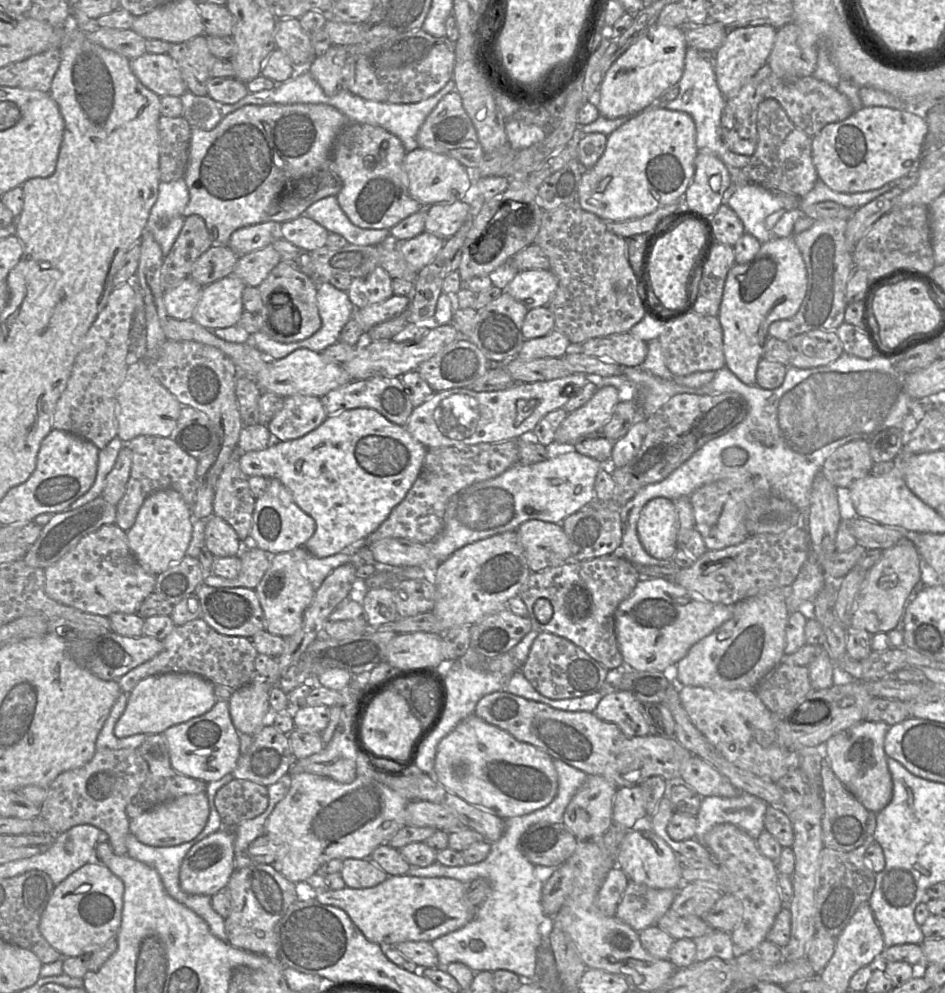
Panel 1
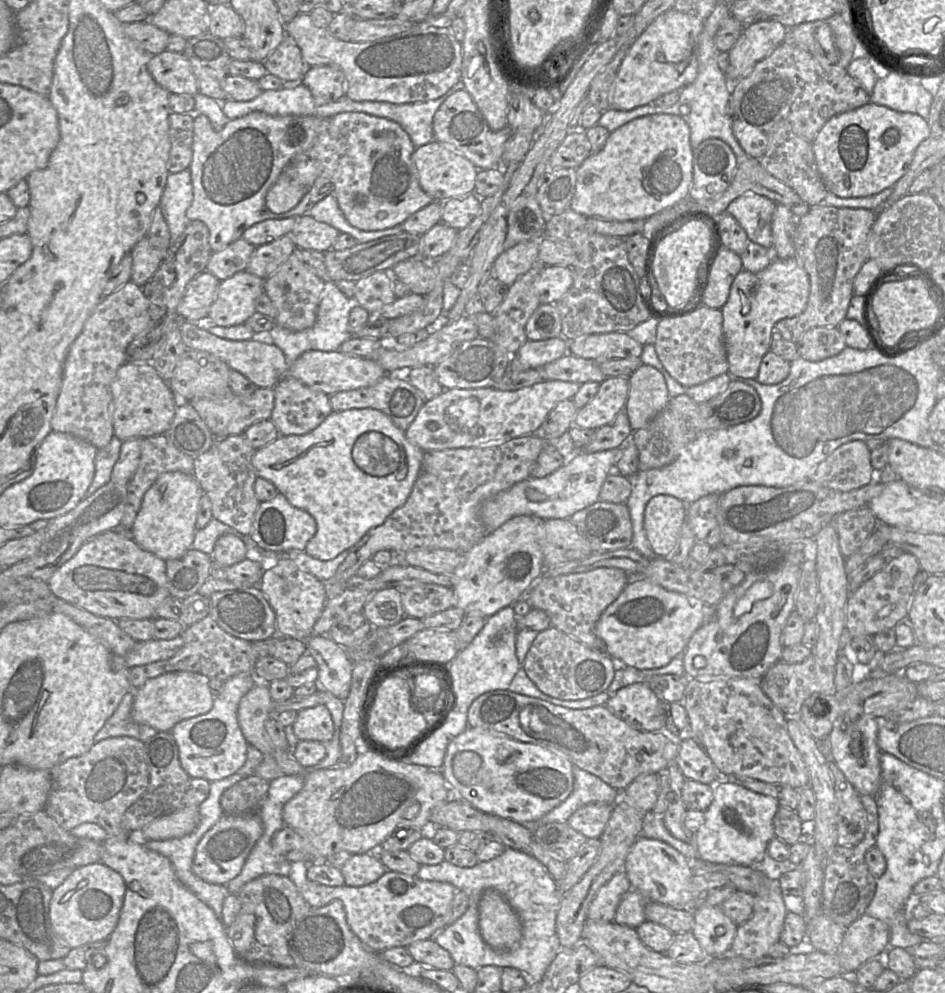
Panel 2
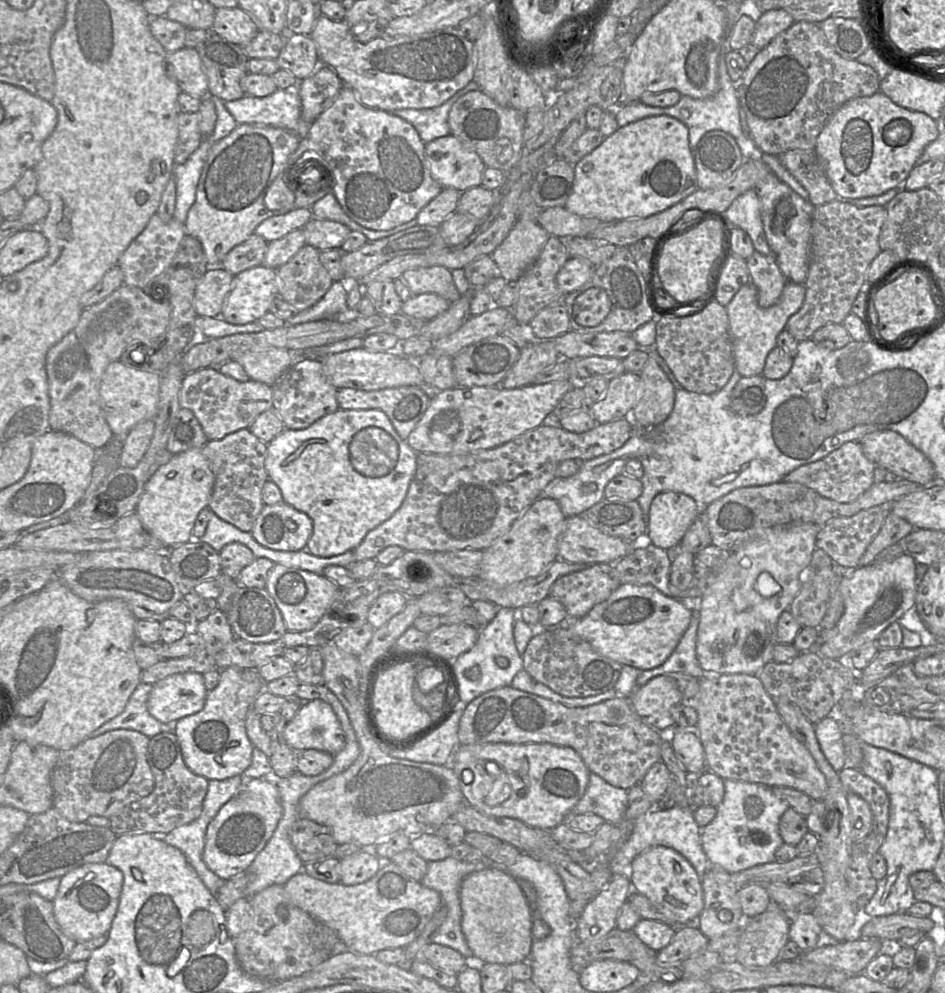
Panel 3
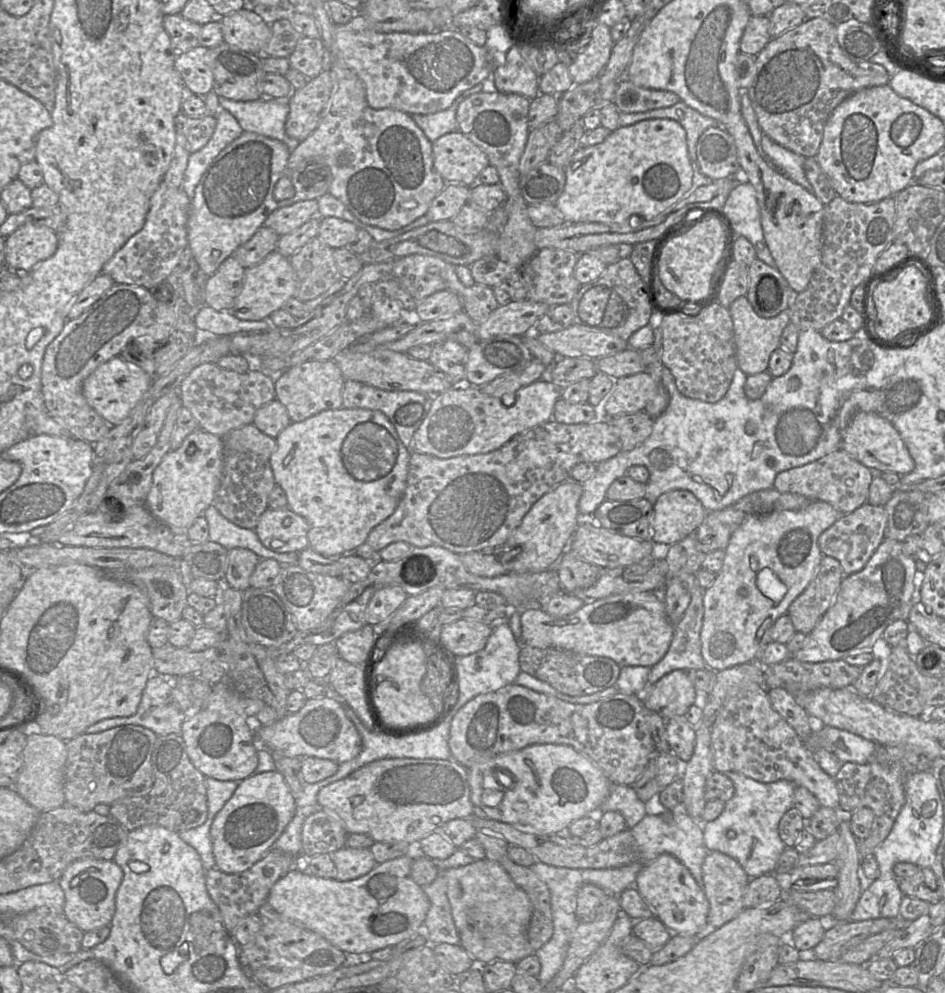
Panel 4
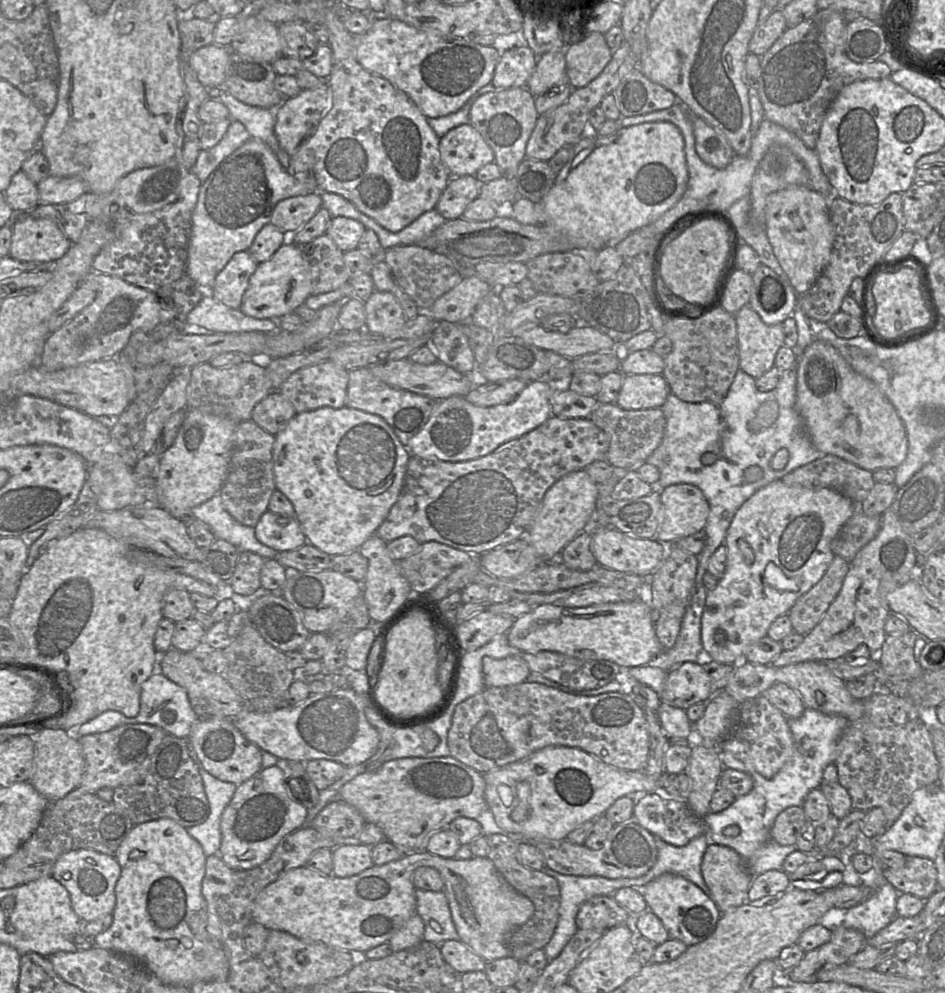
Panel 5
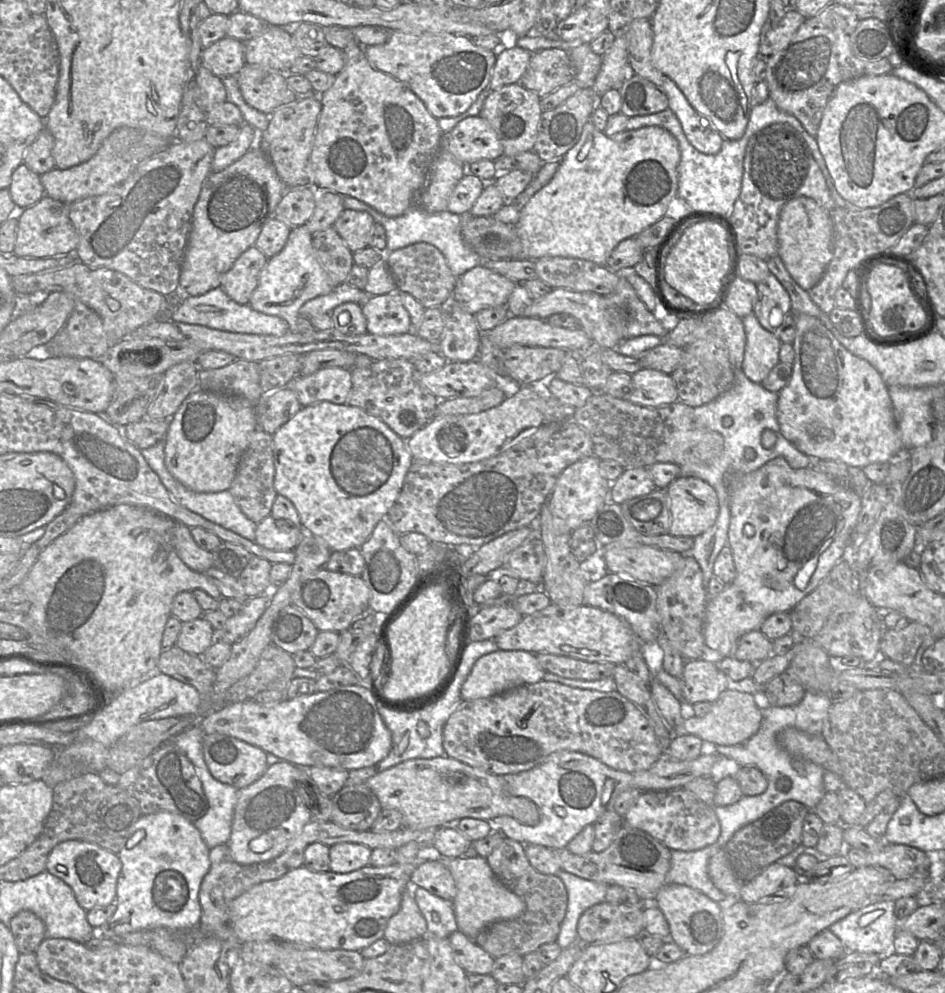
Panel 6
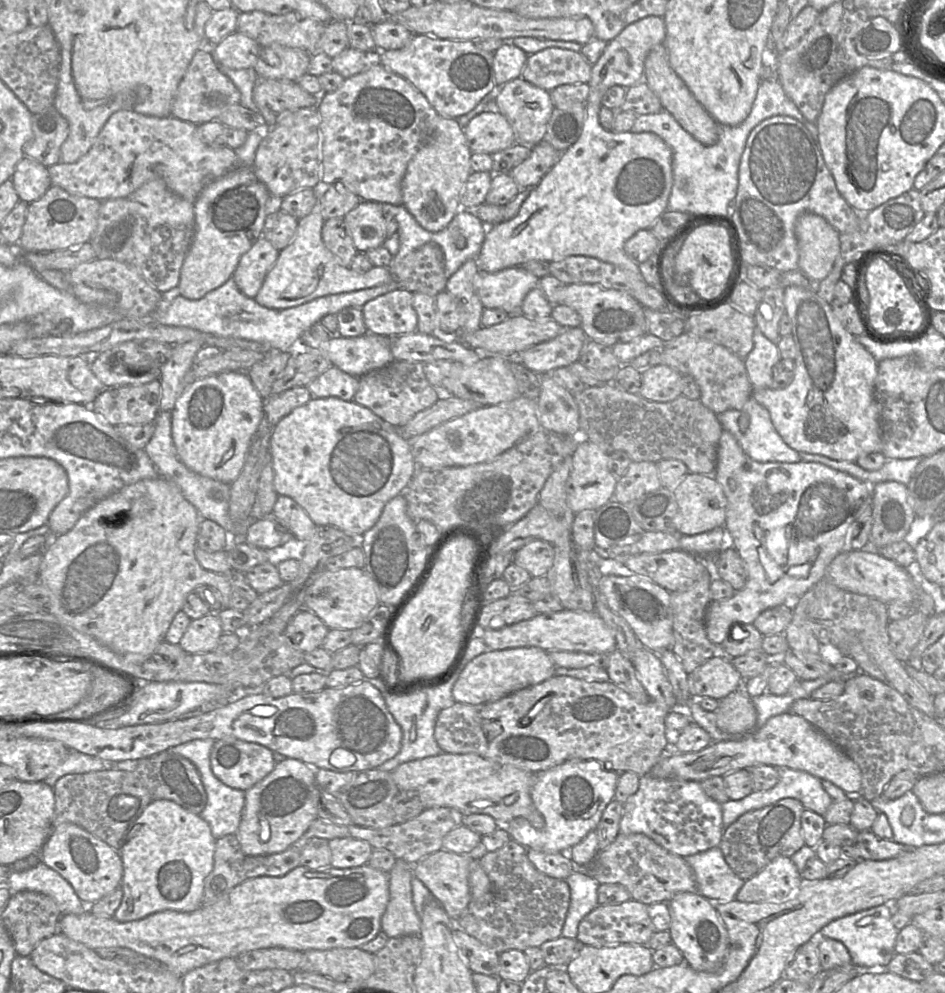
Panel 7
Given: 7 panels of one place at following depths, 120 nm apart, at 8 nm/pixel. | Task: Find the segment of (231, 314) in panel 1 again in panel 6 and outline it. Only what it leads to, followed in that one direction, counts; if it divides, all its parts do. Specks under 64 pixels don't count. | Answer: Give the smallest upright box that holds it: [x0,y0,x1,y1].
[248,224,334,333]

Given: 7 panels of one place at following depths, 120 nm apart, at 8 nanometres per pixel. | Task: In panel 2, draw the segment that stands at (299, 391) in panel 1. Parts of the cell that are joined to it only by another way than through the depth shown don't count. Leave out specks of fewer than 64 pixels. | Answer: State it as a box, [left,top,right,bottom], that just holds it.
[286,350,387,396]

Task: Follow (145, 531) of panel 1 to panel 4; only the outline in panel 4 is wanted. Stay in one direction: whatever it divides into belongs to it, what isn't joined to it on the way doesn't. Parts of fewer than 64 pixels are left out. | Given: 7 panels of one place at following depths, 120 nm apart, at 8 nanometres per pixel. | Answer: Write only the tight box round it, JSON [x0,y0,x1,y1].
[145,428,223,531]

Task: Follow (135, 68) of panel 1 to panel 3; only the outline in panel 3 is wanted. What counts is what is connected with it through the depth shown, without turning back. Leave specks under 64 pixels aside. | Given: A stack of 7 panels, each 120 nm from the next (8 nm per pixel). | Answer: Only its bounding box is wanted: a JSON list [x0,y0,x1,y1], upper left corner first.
[166,47,208,99]

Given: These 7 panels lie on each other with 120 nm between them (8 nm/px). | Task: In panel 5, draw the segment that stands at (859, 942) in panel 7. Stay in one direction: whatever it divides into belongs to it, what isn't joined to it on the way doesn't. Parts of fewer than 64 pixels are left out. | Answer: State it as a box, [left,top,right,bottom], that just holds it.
[842,858,899,939]

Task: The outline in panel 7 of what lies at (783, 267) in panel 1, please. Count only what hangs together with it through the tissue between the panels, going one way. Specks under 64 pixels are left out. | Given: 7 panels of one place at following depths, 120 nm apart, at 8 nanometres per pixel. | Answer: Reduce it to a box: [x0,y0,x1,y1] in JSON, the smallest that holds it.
[745,326,781,388]

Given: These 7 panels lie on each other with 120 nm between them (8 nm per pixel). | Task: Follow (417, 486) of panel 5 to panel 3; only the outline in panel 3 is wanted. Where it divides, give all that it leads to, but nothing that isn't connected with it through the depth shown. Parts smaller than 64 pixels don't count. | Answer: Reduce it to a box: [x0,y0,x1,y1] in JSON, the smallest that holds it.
[354,417,634,561]

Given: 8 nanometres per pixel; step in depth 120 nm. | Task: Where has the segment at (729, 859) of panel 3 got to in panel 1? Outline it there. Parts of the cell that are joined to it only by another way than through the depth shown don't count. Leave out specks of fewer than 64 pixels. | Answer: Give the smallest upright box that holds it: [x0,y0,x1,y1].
[695,792,769,843]

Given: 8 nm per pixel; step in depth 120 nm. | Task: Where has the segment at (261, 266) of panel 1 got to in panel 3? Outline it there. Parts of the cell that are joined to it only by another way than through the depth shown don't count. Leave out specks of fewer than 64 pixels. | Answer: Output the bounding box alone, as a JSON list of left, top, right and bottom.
[262,228,306,270]

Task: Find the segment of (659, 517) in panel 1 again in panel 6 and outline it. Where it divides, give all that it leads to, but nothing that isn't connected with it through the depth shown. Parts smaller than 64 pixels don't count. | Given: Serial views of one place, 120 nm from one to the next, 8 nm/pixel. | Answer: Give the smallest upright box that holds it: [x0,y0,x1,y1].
[667,476,719,537]

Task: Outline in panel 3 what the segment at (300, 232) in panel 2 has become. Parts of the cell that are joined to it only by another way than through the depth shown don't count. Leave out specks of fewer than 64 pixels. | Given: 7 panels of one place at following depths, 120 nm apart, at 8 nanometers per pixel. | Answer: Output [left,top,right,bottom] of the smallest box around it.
[303,217,351,251]

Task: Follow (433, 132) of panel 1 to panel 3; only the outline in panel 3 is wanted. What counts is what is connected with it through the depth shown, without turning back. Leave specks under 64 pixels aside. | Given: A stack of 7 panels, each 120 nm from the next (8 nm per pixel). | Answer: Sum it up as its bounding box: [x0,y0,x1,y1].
[448,90,525,173]

